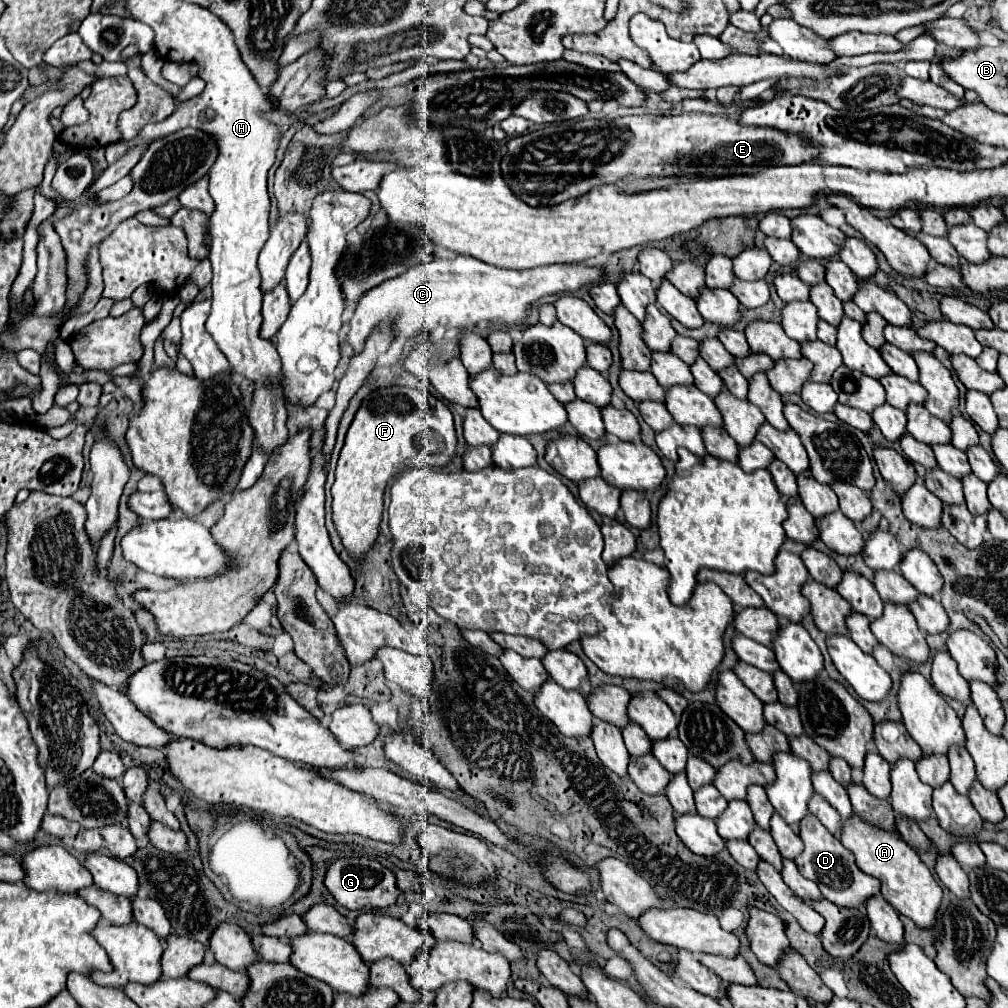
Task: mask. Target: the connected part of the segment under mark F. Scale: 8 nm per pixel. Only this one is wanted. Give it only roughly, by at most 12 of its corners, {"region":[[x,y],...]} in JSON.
{"region":[[428,390],[368,394],[348,428],[332,518],[378,538],[398,472],[450,462],[452,412]]}

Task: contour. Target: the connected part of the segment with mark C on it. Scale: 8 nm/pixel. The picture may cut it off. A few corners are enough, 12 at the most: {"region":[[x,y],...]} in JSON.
{"region":[[434,258],[366,292],[346,340],[396,316],[422,326],[516,324],[548,294],[602,280],[598,268],[508,270]]}

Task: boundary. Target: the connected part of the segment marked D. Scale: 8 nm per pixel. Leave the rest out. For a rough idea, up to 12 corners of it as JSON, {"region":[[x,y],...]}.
{"region":[[808,814],[800,822],[800,874],[836,906],[880,894],[854,854]]}

